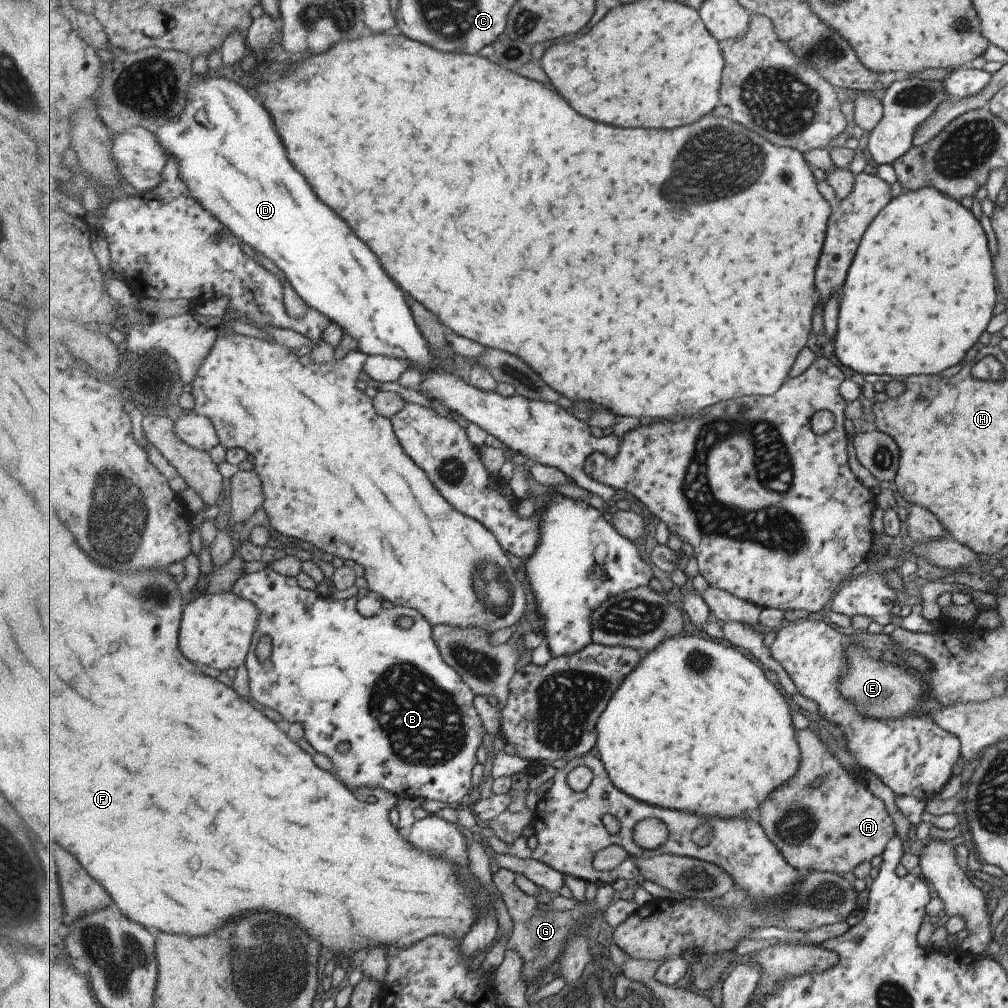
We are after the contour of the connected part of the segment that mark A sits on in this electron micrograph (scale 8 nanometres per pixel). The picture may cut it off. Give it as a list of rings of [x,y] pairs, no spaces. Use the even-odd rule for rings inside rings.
[[[799,730],[796,738],[803,748],[803,766],[800,773],[774,794],[770,794],[756,814],[756,818],[766,828],[768,837],[776,842],[776,846],[782,850],[784,858],[792,866],[805,873],[827,871],[843,875],[853,872],[863,862],[870,862],[876,856],[883,856],[888,842],[896,836],[893,818],[886,810],[884,801],[870,794],[864,784],[856,782],[854,778],[850,780],[849,772],[836,762],[836,758],[828,754],[828,750],[816,738],[813,730]]]

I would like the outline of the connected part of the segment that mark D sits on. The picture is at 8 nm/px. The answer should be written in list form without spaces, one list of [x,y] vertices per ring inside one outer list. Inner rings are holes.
[[[196,77],[196,82],[192,85],[192,90],[190,91],[190,106],[188,106],[188,112],[186,112],[180,120],[176,119],[169,125],[158,127],[157,130],[154,131],[159,134],[161,143],[169,152],[170,160],[178,161],[181,164],[181,177],[186,180],[188,186],[191,188],[191,195],[194,195],[199,201],[202,201],[205,209],[210,210],[211,213],[214,213],[220,218],[223,225],[228,225],[230,232],[252,246],[256,251],[270,258],[283,270],[292,287],[311,308],[320,310],[322,314],[326,314],[330,320],[341,326],[344,333],[350,334],[350,336],[354,337],[354,340],[358,340],[360,352],[366,352],[366,354],[372,354],[372,356],[378,356],[378,354],[380,354],[380,356],[402,358],[402,360],[410,360],[417,368],[428,368],[428,371],[432,369],[434,362],[436,362],[436,356],[434,356],[434,352],[432,352],[432,348],[430,348],[431,342],[420,328],[415,311],[412,310],[412,306],[410,306],[408,300],[406,300],[406,292],[386,274],[380,258],[372,252],[372,248],[370,248],[364,240],[360,240],[360,238],[356,236],[356,232],[350,228],[350,224],[348,224],[346,220],[342,220],[328,204],[324,204],[324,202],[318,198],[318,194],[314,192],[314,188],[310,186],[310,182],[298,172],[298,168],[296,168],[296,166],[292,164],[292,160],[288,158],[288,150],[286,150],[280,134],[274,130],[274,120],[272,120],[270,112],[266,110],[266,106],[262,106],[262,104],[258,102],[258,98],[252,96],[252,91],[247,90],[244,86],[240,86],[240,84],[236,84],[236,82],[230,82],[230,80],[225,78],[207,77],[208,79]],[[188,114],[192,116],[192,120],[186,118]]]

